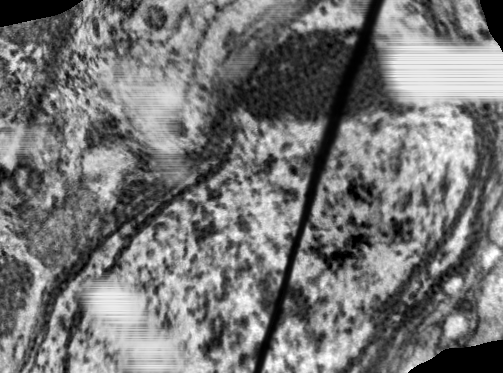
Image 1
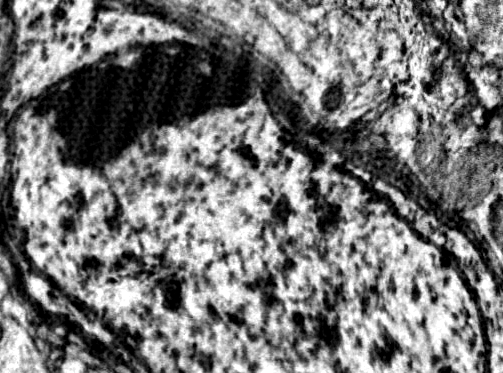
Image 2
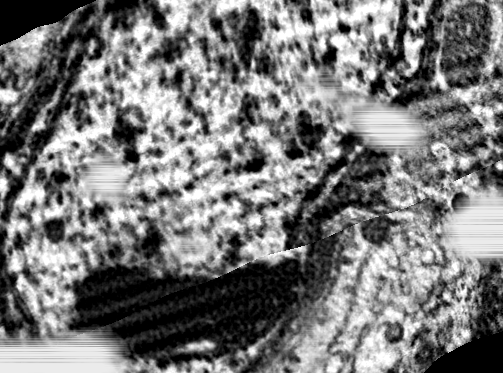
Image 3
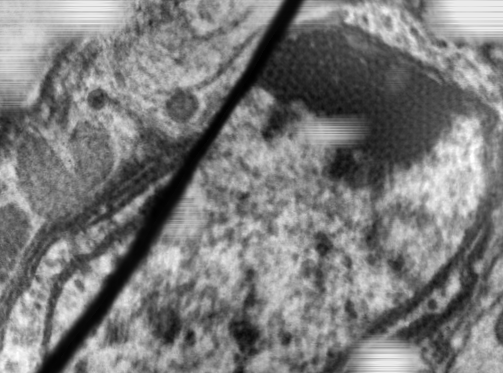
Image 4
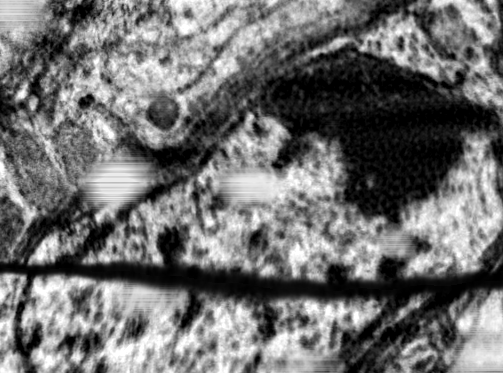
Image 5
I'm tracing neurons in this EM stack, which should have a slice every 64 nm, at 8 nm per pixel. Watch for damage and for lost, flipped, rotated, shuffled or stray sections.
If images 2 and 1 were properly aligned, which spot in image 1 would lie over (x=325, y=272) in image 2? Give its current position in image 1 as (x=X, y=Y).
(x=208, y=281)

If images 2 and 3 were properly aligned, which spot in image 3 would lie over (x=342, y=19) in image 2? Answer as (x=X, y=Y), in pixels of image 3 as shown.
(x=413, y=299)

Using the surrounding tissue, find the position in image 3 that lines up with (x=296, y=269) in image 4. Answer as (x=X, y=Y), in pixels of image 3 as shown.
(x=148, y=128)

